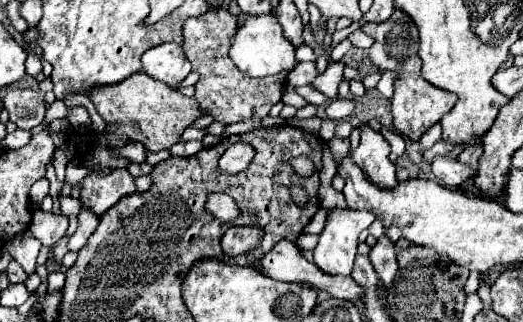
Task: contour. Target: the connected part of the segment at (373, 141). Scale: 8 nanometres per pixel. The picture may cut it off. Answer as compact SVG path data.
M361 123L359 131L361 145L351 153L353 161L367 173L367 177L371 177L371 181L375 181L375 185L379 187L397 185L395 165L389 161L391 147L385 141L385 137L379 131L371 129L369 123Z

